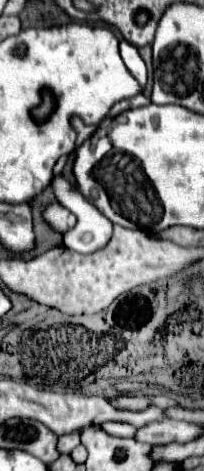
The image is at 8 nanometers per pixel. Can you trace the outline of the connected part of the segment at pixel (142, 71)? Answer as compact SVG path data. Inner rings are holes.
M121 41L119 43L119 53L121 53L123 63L131 71L131 75L135 75L135 79L141 83L141 87L145 87L145 83L147 83L147 67L145 67L145 61L141 59L137 47L131 45L129 41Z

